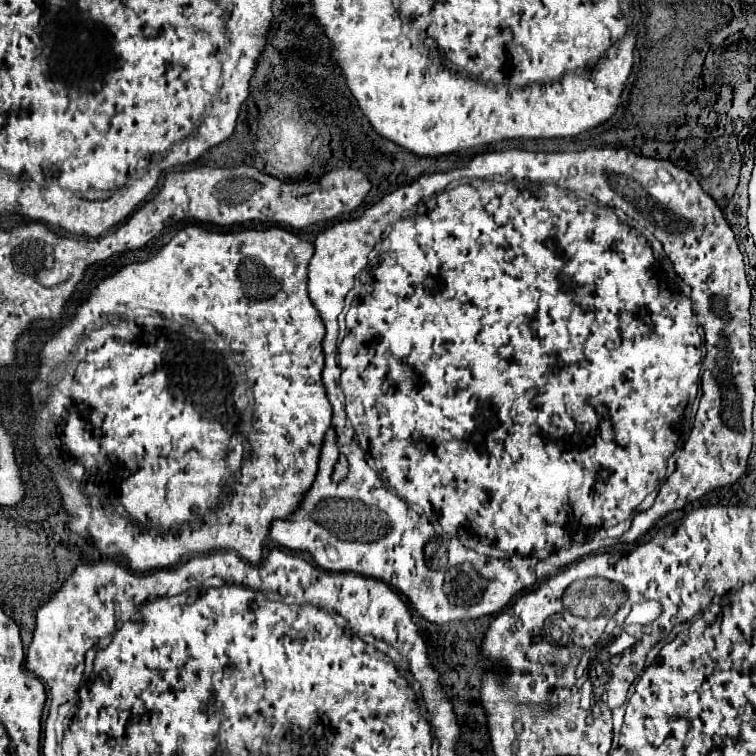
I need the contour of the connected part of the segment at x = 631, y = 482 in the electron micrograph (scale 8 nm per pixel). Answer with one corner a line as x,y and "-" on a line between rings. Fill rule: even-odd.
589,148
589,150
583,150
583,152
531,152
531,151
526,151
526,150
520,150
520,149
505,149
505,150
501,150
501,151
493,151
493,152
488,152
488,153
485,153
485,154
481,154
481,155
477,155
477,156
475,156
475,157
473,157
473,158
472,158
472,160
471,160
471,161
470,161
470,163
469,163
469,164
468,164
468,165
467,165
467,167
462,167
462,168
459,168
459,169
455,169
455,170
452,170
452,171
450,171
450,172
435,172
435,173
431,173
431,174
424,174
424,175
422,175
422,176
421,176
421,178
419,178
419,180
415,180
415,182
413,182
413,184
407,184
407,186
403,186
403,188
397,188
397,190
395,190
395,192
391,192
391,194
387,194
387,196
383,196
383,198
381,198
381,200
379,200
379,204
375,204
375,206
371,206
371,208
367,208
367,210
365,210
365,212
363,212
363,216
361,216
361,218
355,218
355,220
345,220
345,222
337,222
337,224
333,224
333,225
329,225
329,226
328,226
328,227
327,227
327,228
325,228
325,229
324,229
324,230
322,230
322,231
321,231
321,234
319,234
319,236
317,236
317,240
315,240
315,242
317,242
317,244
313,244
313,248
315,248
315,252
313,252
313,258
311,258
311,262
309,262
309,300
311,300
311,302
313,302
313,304
315,304
315,308
317,308
317,310
319,310
319,316
321,316
321,320
323,320
323,324
325,324
325,328
327,328
327,334
325,334
325,338
323,338
323,354
325,354
325,368
323,368
323,382
325,382
325,388
327,388
327,396
329,396
329,402
331,402
331,404
333,404
333,422
331,422
331,428
329,428
329,430
327,430
327,434
325,434
325,440
323,440
323,448
321,448
321,458
319,458
319,472
317,472
317,476
315,476
315,482
313,482
313,486
311,486
311,490
307,490
307,492
305,492
305,496
303,496
303,500
301,500
301,504
299,504
299,508
297,508
297,512
295,512
295,516
289,516
289,518
285,518
285,520
273,520
273,522
271,522
271,526
269,526
269,538
271,538
271,540
275,540
275,544
279,544
279,546
283,546
283,548
289,548
289,550
301,550
301,552
309,552
309,554
311,554
311,556
313,556
313,558
315,558
315,562
317,562
317,564
319,564
319,566
321,566
321,568
325,568
325,570
331,570
331,572
353,572
353,574
359,574
359,576
369,576
369,578
377,578
377,580
383,580
383,582
385,582
385,584
389,584
389,586
391,586
391,588
395,588
395,590
399,590
399,592
401,592
401,594
405,594
405,596
407,596
407,600
409,600
409,602
411,602
411,604
413,604
413,608
415,608
415,610
417,610
417,612
419,612
419,614
421,614
421,616
423,616
423,618
425,618
425,620
429,620
429,622
433,622
433,624
447,624
447,622
453,622
453,620
469,620
469,618
479,618
479,616
485,616
485,614
495,614
495,612
501,612
501,610
503,610
503,608
505,608
505,606
507,606
507,604
509,604
509,602
511,602
511,598
513,598
513,596
515,596
515,594
517,594
517,592
519,592
519,590
525,590
525,588
531,588
531,586
535,586
535,584
537,584
537,582
539,582
539,580
545,580
545,578
549,578
549,576
551,576
551,574
557,574
557,572
560,572
560,571
561,571
561,570
562,570
562,569
564,569
564,568
566,568
566,567
567,567
567,566
569,566
569,565
570,565
570,564
572,564
572,563
574,563
574,562
576,562
576,561
577,561
577,560
579,560
579,559
580,559
580,558
583,558
583,556
587,556
587,554
591,554
591,552
595,552
595,542
591,542
591,538
593,538
593,536
595,536
595,534
597,534
597,532
599,532
599,530
603,530
603,528
611,528
611,526
617,526
617,524
619,524
619,522
623,522
623,520
627,520
627,518
629,518
629,516
631,516
631,514
633,514
633,510
635,510
635,508
637,508
637,506
639,506
639,504
641,504
641,502
643,502
643,500
645,500
645,496
647,496
647,494
651,494
651,492
653,492
653,490
655,490
655,486
657,486
657,484
659,484
659,480
661,480
661,478
663,478
663,476
665,476
665,466
667,466
667,460
669,460
669,456
671,456
671,454
673,454
673,452
675,452
675,450
677,450
677,446
679,446
679,436
681,436
681,432
683,432
683,418
685,418
685,416
683,416
683,414
685,414
685,410
687,410
687,406
689,406
689,404
693,404
693,400
695,400
695,398
697,398
697,390
699,390
699,370
701,370
701,402
699,402
699,410
697,410
697,414
695,414
695,422
693,422
693,428
691,428
691,434
689,434
689,438
687,438
687,440
685,440
685,444
683,444
683,448
681,448
681,452
679,452
679,456
677,456
677,468
675,468
675,472
673,472
673,474
671,474
671,476
669,476
669,478
667,478
667,482
665,482
665,484
663,484
663,486
661,486
661,490
659,490
659,494
657,494
657,498
655,498
655,502
653,502
653,506
651,506
651,508
647,508
647,510
643,510
643,512
637,512
637,514
635,514
635,516
633,516
633,522
631,522
631,528
629,528
629,530
627,530
627,532
625,532
625,534
621,534
621,536
619,536
619,538
617,538
617,540
615,540
615,542
636,542
636,541
637,541
637,540
639,540
639,538
641,538
641,536
643,536
643,534
645,534
645,532
647,532
647,530
649,530
649,528
651,528
651,526
653,526
653,524
655,524
655,522
657,522
657,520
659,520
659,518
661,518
661,516
665,516
665,514
667,514
667,512
673,512
673,510
677,510
677,508
683,508
683,506
685,506
685,504
689,504
689,502
693,502
693,500
697,500
697,498
701,498
701,496
705,496
705,494
707,494
707,492
711,492
711,490
715,490
715,488
721,488
721,486
727,486
727,484
733,484
733,482
737,482
737,480
739,480
739,478
741,478
741,476
743,476
743,474
745,474
745,470
747,470
747,458
749,458
749,452
751,452
751,444
753,444
753,430
751,430
751,414
753,414
753,402
755,402
755,384
753,384
753,364
751,364
751,334
749,334
749,304
751,304
751,290
749,290
749,284
747,284
747,278
745,278
745,270
743,270
743,254
741,254
741,250
739,250
739,246
737,246
737,242
735,242
735,234
733,234
733,230
731,230
731,228
729,228
729,224
727,224
727,220
725,220
725,216
723,216
723,212
721,212
721,210
719,210
719,206
717,206
717,204
715,204
715,202
713,202
713,198
711,198
711,196
709,196
709,194
705,194
705,192
703,192
703,188
701,188
701,186
699,186
699,182
697,182
697,180
695,180
695,176
693,176
693,174
689,174
689,172
687,172
687,170
681,170
681,168
677,168
677,166
675,166
675,164
671,164
671,162
669,162
669,160
655,160
655,158
643,158
643,156
637,156
637,154
633,154
633,152
629,152
629,150
625,150
625,148
-
659,170
665,170
665,172
667,172
667,174
669,174
669,178
667,178
667,180
663,180
663,178
661,178
661,174
659,174
-
615,208
619,208
619,210
623,210
623,212
625,212
625,214
627,214
627,216
629,216
629,218
633,218
633,220
637,220
637,222
639,222
639,224
641,224
641,226
643,226
643,228
647,228
647,230
649,230
649,232
651,232
651,234
653,234
653,236
655,236
655,238
657,238
657,240
659,240
659,242
661,242
661,244
663,244
663,250
665,250
665,252
667,252
667,256
669,256
669,258
671,258
671,262
673,262
673,266
675,266
675,272
677,272
677,274
679,274
679,276
681,276
681,278
683,278
683,282
685,282
685,284
689,284
689,286
691,286
691,300
689,300
689,298
687,298
687,296
685,296
685,294
683,294
683,292
681,292
681,290
679,290
679,284
677,284
677,276
675,276
675,272
673,272
673,268
671,268
671,266
669,266
669,260
667,260
667,258
661,258
661,254
659,254
659,252
657,252
657,250
655,250
655,248
653,248
653,246
651,246
651,240
649,240
649,238
647,238
647,236
645,236
645,234
643,234
643,232
639,232
639,230
637,230
637,224
635,224
635,222
631,222
631,220
627,220
627,216
617,216
617,214
615,214
615,212
613,212
613,210
615,210
-
377,242
379,242
379,243
380,243
380,244
379,244
379,254
377,254
377,258
373,258
373,260
371,260
371,262
369,262
369,264
367,264
367,254
369,254
369,252
371,252
371,250
373,250
373,248
375,248
375,244
377,244
-
359,272
361,272
361,276
359,276
359,278
361,278
361,290
359,290
359,294
357,294
357,296
355,296
355,300
353,300
353,304
351,304
351,308
349,308
349,312
347,312
347,336
345,336
345,338
343,338
343,344
339,344
339,364
337,364
337,334
339,334
339,328
337,328
337,316
339,316
339,314
341,314
341,310
343,310
343,309
344,309
344,306
345,306
345,296
347,296
347,292
349,292
349,290
351,290
351,288
353,288
353,282
355,282
355,276
357,276
357,274
359,274
-
691,302
693,302
693,308
695,308
695,314
697,314
697,318
699,318
699,324
701,324
701,326
703,326
703,330
705,330
705,348
707,348
707,354
705,354
705,360
703,360
703,366
701,366
701,336
699,336
699,332
697,332
697,328
699,328
699,324
697,324
697,320
695,320
695,314
693,314
693,310
691,310
-
363,452
365,452
365,454
367,454
367,456
369,456
369,458
371,458
371,460
373,460
373,462
375,462
375,468
371,468
371,462
367,462
367,460
365,460
365,456
363,456
-
339,454
345,454
345,456
347,456
347,462
349,462
349,474
347,474
347,478
345,478
345,480
341,480
341,482
339,482
339,484
335,484
335,482
333,482
333,480
331,480
331,474
333,474
333,466
335,466
335,464
337,464
337,460
339,460
-
439,532
447,532
447,536
457,536
457,538
459,538
459,540
467,540
467,546
463,546
463,544
461,544
461,542
459,542
459,540
457,540
457,538
445,538
445,544
441,544
441,542
431,542
431,540
435,540
435,536
439,536
-
465,562
469,562
469,564
471,564
471,568
473,568
473,576
475,576
475,572
477,572
477,576
479,576
479,578
465,578
465,576
469,576
469,574
465,574

